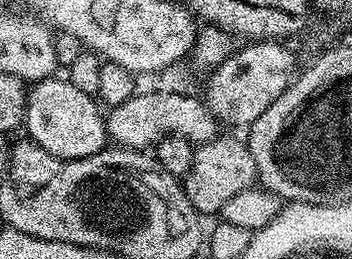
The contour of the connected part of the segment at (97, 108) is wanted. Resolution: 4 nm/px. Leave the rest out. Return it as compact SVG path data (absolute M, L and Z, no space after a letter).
M67 77L58 78L43 79L29 90L23 121L23 126L28 127L27 138L59 159L81 159L105 150L109 138L101 104L93 96L82 93Z

